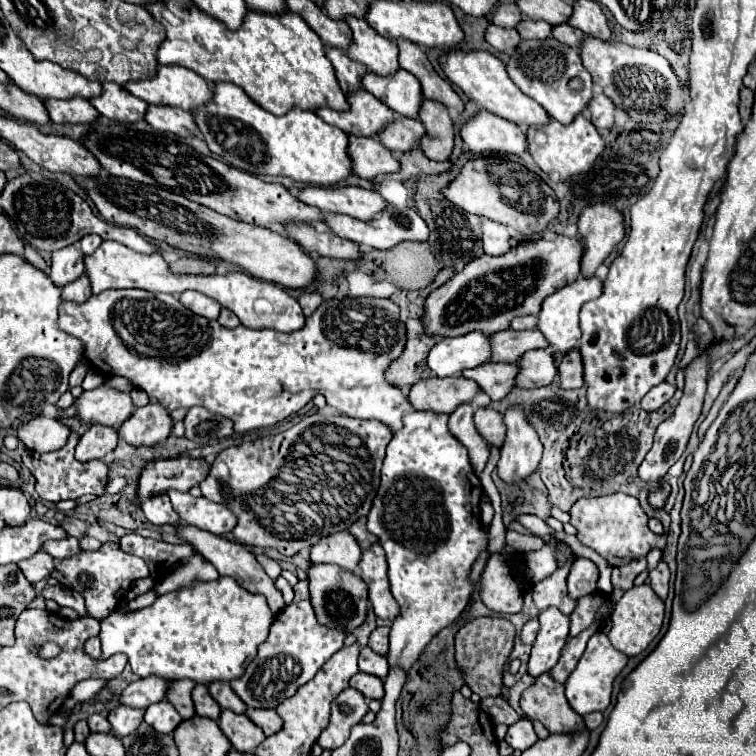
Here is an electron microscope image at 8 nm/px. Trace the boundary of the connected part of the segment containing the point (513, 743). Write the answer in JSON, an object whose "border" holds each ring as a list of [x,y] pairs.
{"border":[[[519,720],[513,726],[509,726],[509,732],[505,736],[505,742],[515,750],[515,752],[523,752],[527,748],[531,748],[537,742],[537,734],[533,730],[533,724],[529,720]]]}

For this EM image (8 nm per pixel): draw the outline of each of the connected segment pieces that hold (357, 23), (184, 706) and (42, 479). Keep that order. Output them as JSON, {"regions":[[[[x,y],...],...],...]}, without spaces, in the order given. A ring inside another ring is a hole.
{"regions":[[[[345,16],[345,22],[349,24],[349,28],[353,32],[353,40],[347,48],[347,56],[351,56],[351,60],[363,62],[367,66],[367,70],[371,70],[379,76],[395,74],[395,70],[399,68],[397,42],[379,36],[365,22],[365,18]]],[[[183,679],[175,680],[173,686],[171,686],[171,692],[167,696],[167,700],[177,708],[177,712],[189,720],[195,716],[195,706],[193,706],[193,700],[191,700],[191,692],[197,684],[193,680]]],[[[71,432],[67,444],[55,452],[49,454],[39,454],[25,450],[21,454],[23,464],[31,470],[35,476],[37,484],[35,490],[41,500],[47,502],[61,502],[61,500],[75,500],[81,498],[83,494],[93,494],[93,496],[103,496],[105,494],[105,484],[109,482],[109,466],[103,460],[89,460],[89,462],[77,462],[73,456],[73,450],[79,442],[79,434]]]]}

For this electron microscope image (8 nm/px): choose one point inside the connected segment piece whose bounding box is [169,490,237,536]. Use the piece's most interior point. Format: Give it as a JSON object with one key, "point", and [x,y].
{"point":[215,518]}

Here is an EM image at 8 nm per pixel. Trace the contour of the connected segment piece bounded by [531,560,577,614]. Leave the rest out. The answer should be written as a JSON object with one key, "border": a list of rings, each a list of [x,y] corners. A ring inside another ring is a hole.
{"border":[[[567,560],[551,576],[547,576],[547,580],[541,580],[539,584],[535,584],[531,596],[539,610],[545,610],[549,606],[559,608],[563,614],[571,614],[575,610],[577,600],[571,598],[567,592],[567,574],[571,570],[571,564],[573,560]]]}

